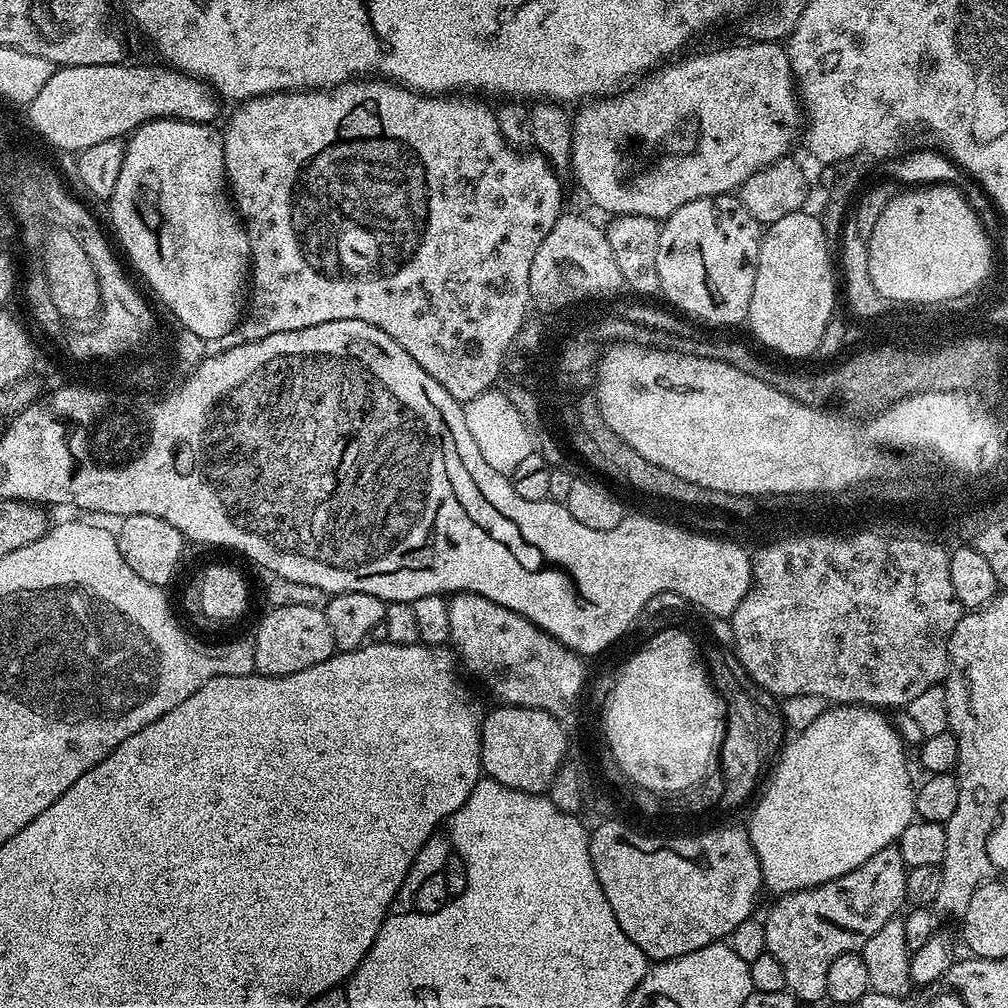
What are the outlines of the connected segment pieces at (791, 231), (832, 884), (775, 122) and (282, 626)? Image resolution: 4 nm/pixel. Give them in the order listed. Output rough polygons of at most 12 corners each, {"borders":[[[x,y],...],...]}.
{"borders":[[[824,222],[763,229],[747,327],[784,356],[819,349],[838,300]],[[883,848],[853,872],[786,892],[763,947],[786,989],[827,997],[834,958],[860,952],[906,904]],[[788,50],[665,63],[572,121],[607,214],[739,190],[802,132]],[[265,611],[256,672],[289,676],[334,655],[323,611]]]}

